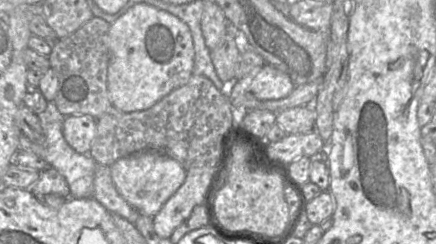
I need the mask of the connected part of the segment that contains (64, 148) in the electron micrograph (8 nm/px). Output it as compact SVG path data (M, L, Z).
M62 119L43 124L44 139L41 143L32 143L20 136L20 149L29 150L56 169L67 181L71 198L90 198L93 194L93 182L97 162L88 154L75 151L65 140L62 132Z

